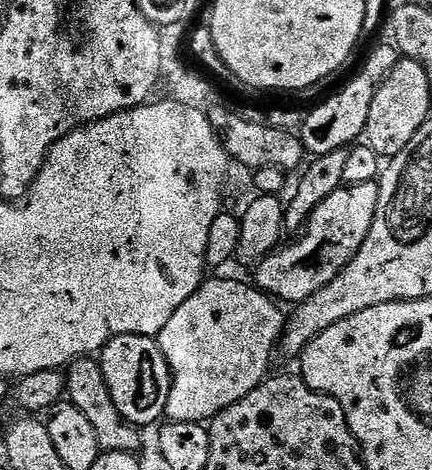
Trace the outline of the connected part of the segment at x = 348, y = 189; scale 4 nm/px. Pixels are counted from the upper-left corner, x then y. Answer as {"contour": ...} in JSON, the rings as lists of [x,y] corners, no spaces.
{"contour":[[[377,182],[355,186],[344,184],[336,192],[332,192],[332,196],[328,196],[328,200],[324,200],[324,204],[320,204],[320,208],[316,208],[316,212],[312,212],[312,216],[306,221],[299,242],[287,241],[273,254],[257,263],[258,289],[283,303],[297,304],[320,292],[320,288],[332,284],[332,280],[336,280],[336,276],[340,276],[342,269],[354,259],[360,244],[364,244],[376,216],[377,203]]]}

